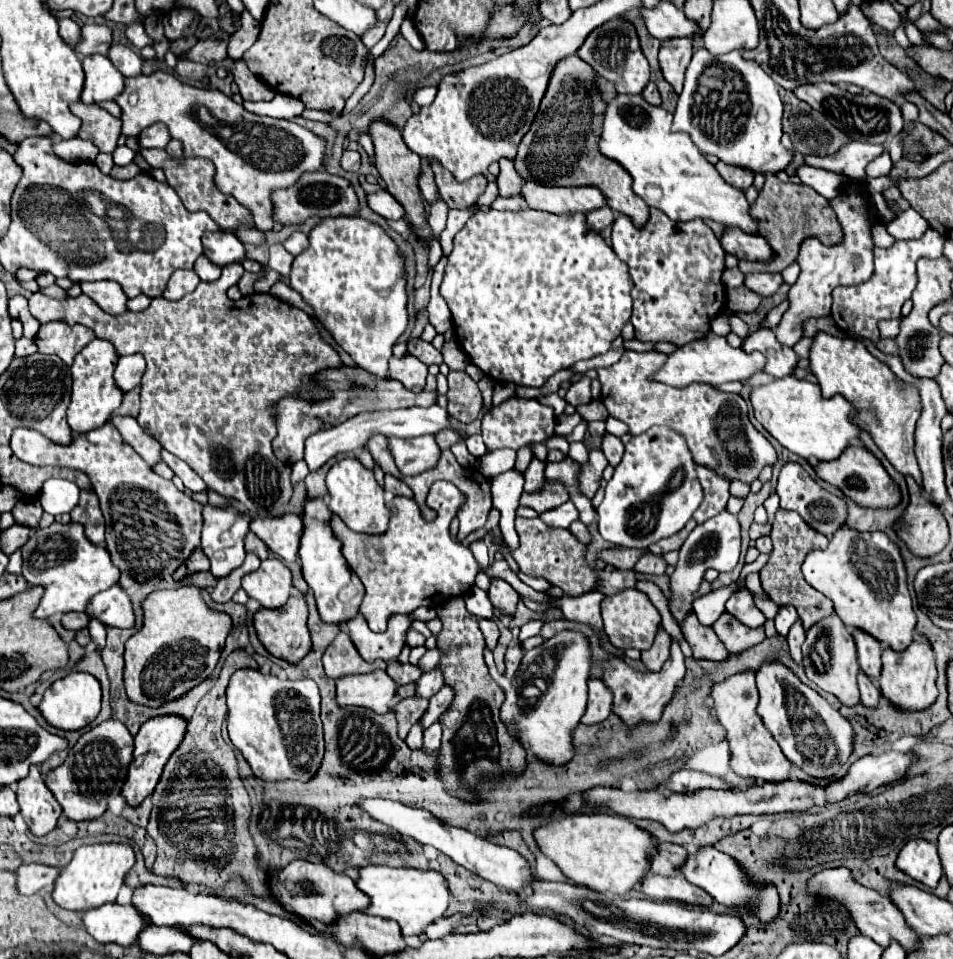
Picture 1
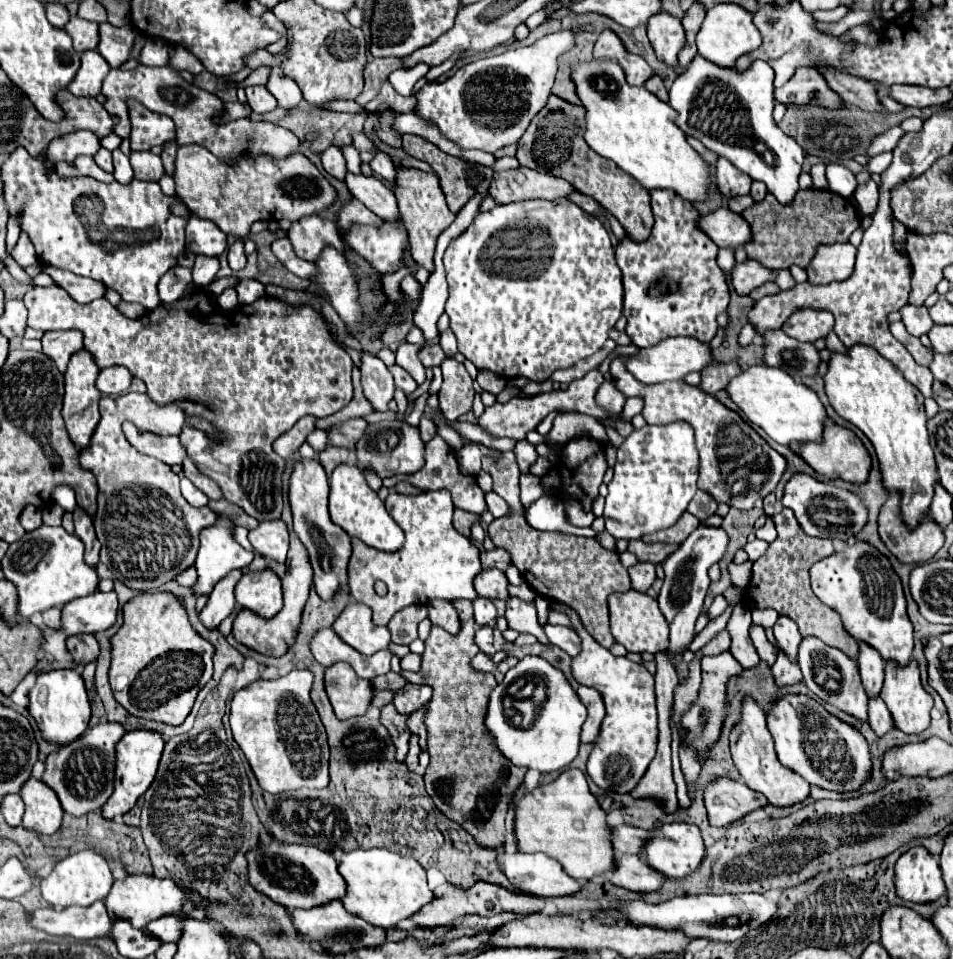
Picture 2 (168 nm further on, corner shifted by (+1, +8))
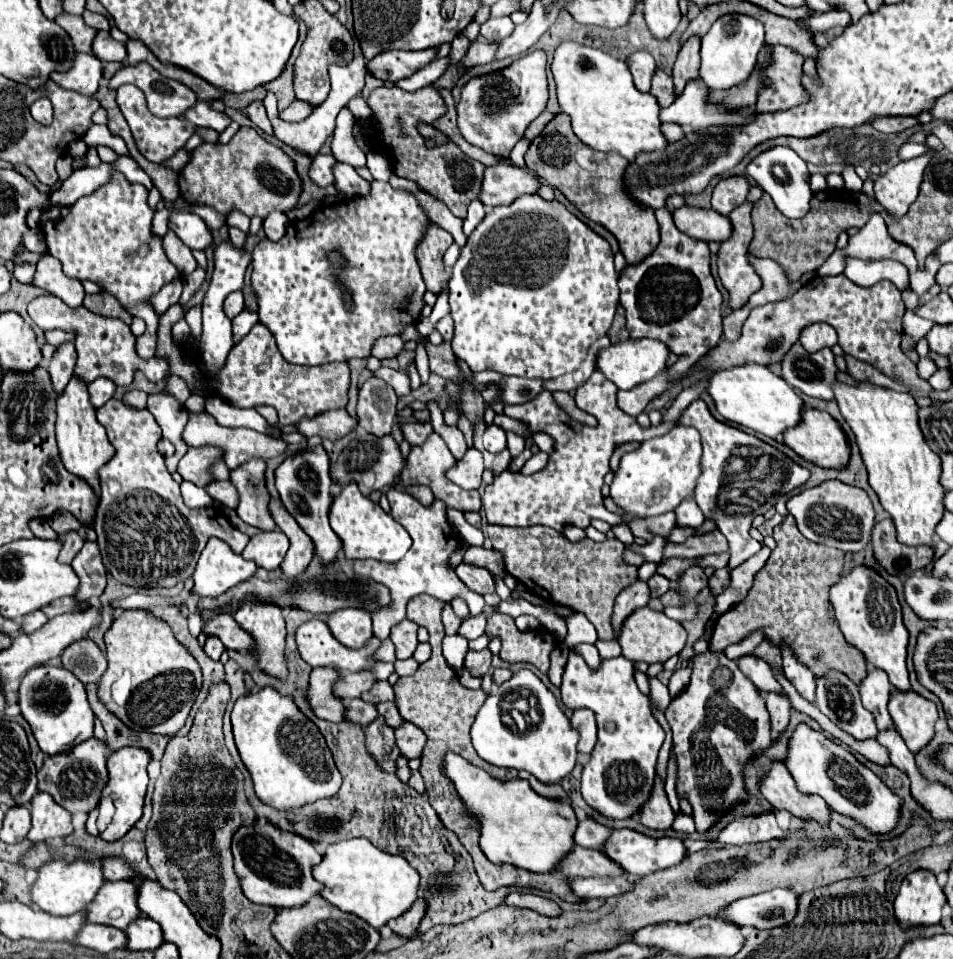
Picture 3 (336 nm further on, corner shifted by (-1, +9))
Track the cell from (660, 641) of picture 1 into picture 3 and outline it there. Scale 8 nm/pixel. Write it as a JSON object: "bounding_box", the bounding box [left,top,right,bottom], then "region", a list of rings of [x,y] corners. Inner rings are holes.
{"bounding_box":[637,778,675,830],"region":[[[659,778],[655,780],[655,788],[653,788],[653,794],[651,794],[647,806],[643,808],[643,812],[637,814],[637,820],[651,830],[667,830],[673,826],[675,814],[669,806],[667,794],[665,794]]]}

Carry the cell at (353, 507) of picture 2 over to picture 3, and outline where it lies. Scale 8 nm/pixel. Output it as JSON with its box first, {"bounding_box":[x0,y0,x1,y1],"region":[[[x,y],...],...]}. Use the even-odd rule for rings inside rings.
{"bounding_box":[329,484,411,562],"region":[[[347,484],[341,490],[341,494],[333,500],[331,510],[329,510],[329,522],[331,522],[333,532],[341,538],[343,554],[349,560],[373,558],[373,560],[383,560],[383,562],[397,562],[411,548],[411,538],[407,530],[403,530],[399,522],[395,522],[387,512],[383,512],[379,504],[363,496],[357,484]]]}

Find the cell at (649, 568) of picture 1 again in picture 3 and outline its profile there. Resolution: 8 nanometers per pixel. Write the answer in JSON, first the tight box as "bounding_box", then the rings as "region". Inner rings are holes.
{"bounding_box":[611,580,649,638],"region":[[[637,580],[635,584],[631,584],[629,588],[625,588],[619,594],[619,598],[615,600],[613,616],[611,616],[611,626],[613,626],[617,638],[619,638],[619,628],[623,626],[623,620],[627,620],[627,616],[631,616],[631,612],[647,606],[647,602],[649,602],[649,586],[641,580]]]}

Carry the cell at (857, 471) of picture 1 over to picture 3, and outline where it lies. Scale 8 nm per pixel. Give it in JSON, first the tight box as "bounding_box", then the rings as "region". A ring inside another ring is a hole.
{"bounding_box":[783,408,849,470],"region":[[[805,408],[803,416],[801,416],[801,424],[797,424],[795,428],[789,428],[783,434],[783,442],[793,452],[797,452],[801,458],[805,458],[821,468],[837,468],[839,470],[849,462],[849,444],[847,444],[847,438],[841,430],[839,422],[821,410]]]}

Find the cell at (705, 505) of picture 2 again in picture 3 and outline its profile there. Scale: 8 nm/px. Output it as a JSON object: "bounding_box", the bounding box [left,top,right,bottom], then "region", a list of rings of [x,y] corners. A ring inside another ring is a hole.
{"bounding_box":[675,498,703,528],"region":[[[687,498],[683,500],[683,504],[679,504],[679,508],[675,508],[675,526],[679,528],[695,528],[695,526],[701,526],[703,524],[703,512],[699,510],[699,506],[695,504],[693,498]]]}

